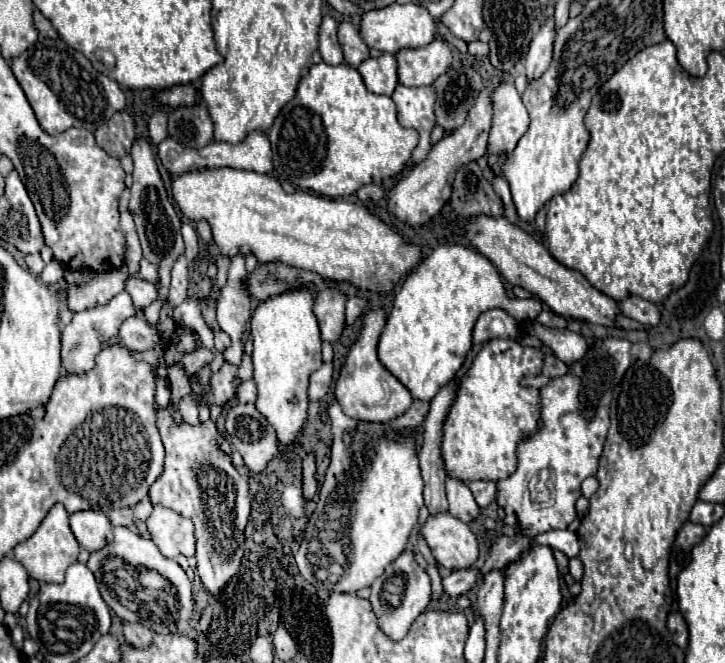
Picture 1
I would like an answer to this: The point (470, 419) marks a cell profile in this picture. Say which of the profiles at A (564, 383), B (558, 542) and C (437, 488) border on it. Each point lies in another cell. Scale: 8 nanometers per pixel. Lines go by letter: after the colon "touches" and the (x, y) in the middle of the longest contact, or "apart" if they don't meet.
A: touches (516, 461)
B: apart
C: touches (441, 429)

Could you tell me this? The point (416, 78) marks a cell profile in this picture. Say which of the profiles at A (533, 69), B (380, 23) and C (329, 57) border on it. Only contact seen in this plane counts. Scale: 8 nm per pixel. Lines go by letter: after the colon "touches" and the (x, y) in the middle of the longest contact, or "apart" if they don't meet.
A: apart
B: touches (417, 47)
C: apart

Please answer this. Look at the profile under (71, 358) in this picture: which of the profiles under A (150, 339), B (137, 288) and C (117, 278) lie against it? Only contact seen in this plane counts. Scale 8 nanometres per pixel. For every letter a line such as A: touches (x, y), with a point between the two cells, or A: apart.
A: touches (126, 319)
B: touches (132, 300)
C: touches (98, 304)

